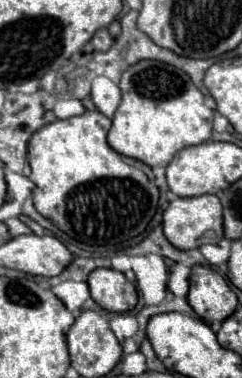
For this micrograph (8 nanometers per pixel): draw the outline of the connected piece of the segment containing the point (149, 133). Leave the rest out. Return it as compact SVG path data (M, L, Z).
M140 61L122 73L120 89L122 89L122 103L116 109L112 127L108 131L108 143L120 155L138 159L150 167L166 167L180 149L200 145L210 139L214 111L204 105L204 95L196 89L196 85L184 71L160 61Z

